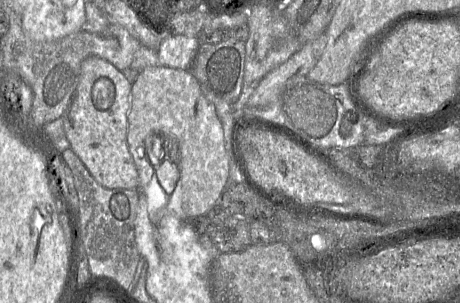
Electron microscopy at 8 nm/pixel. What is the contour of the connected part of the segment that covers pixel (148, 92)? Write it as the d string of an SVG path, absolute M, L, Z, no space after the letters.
M165 66L147 67L143 69L131 88L130 109L128 112L127 144L139 175L138 188L147 199L148 212L160 211L169 200L154 166L149 159L146 140L150 135L158 135L156 139L164 148L163 162L176 162L180 172L182 186L182 209L188 219L206 215L216 204L228 187L229 156L225 149L222 124L216 114L213 103L208 101L202 92L198 80L189 70L175 69Z

